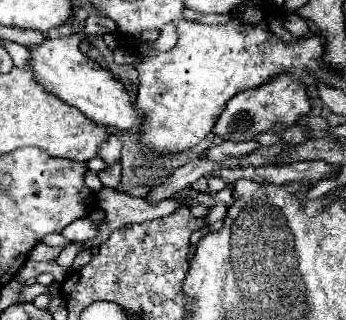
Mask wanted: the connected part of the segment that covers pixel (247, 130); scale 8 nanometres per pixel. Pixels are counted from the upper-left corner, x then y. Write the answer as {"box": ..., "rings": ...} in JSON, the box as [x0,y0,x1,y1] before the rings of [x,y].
{"box":[212,72,310,142],"rings":[[[282,72],[282,74],[272,76],[268,82],[264,82],[258,88],[250,88],[250,90],[244,90],[242,94],[236,94],[226,104],[212,132],[216,136],[222,136],[224,140],[242,142],[242,140],[250,140],[254,134],[266,132],[276,122],[292,126],[302,114],[308,114],[308,112],[310,112],[310,98],[308,98],[306,86],[300,80],[292,78],[290,74]]]}

